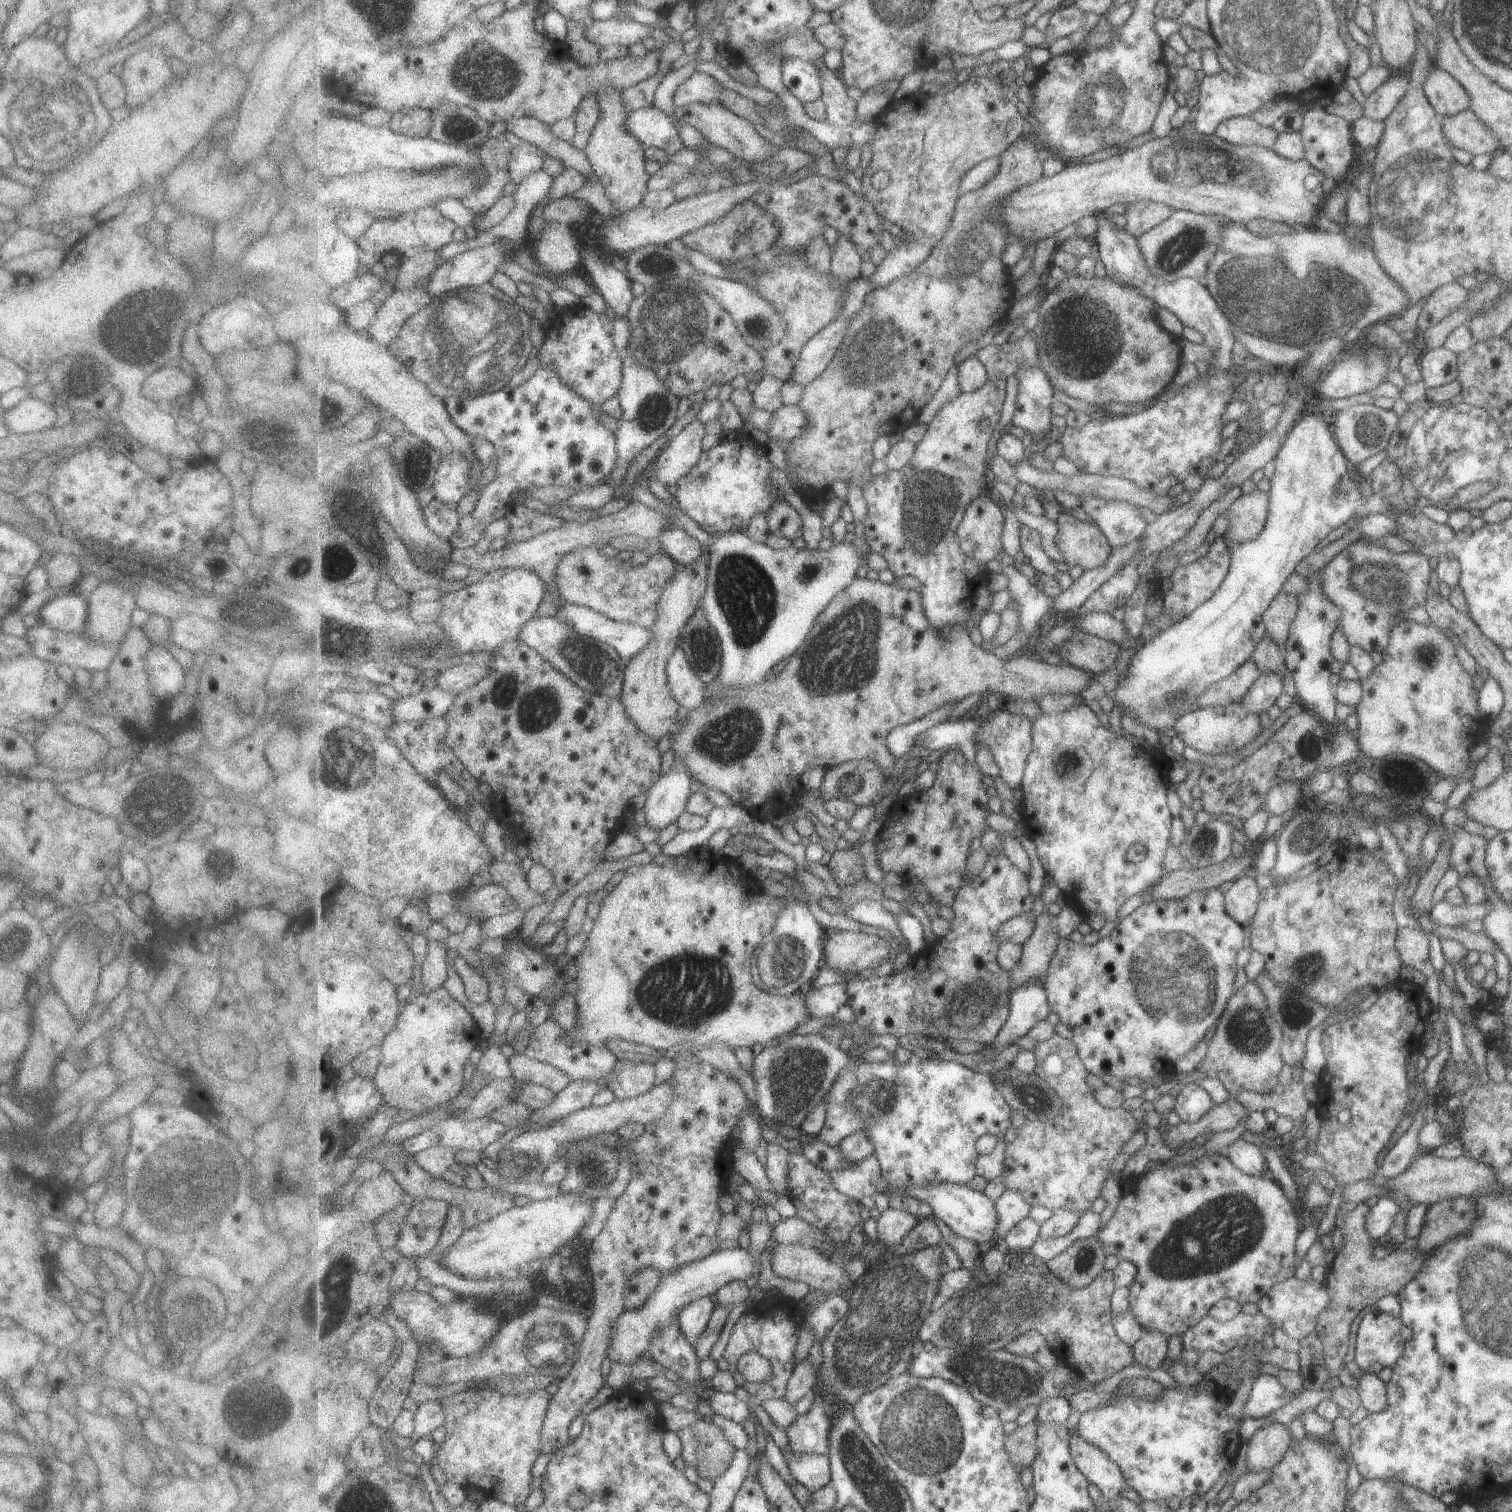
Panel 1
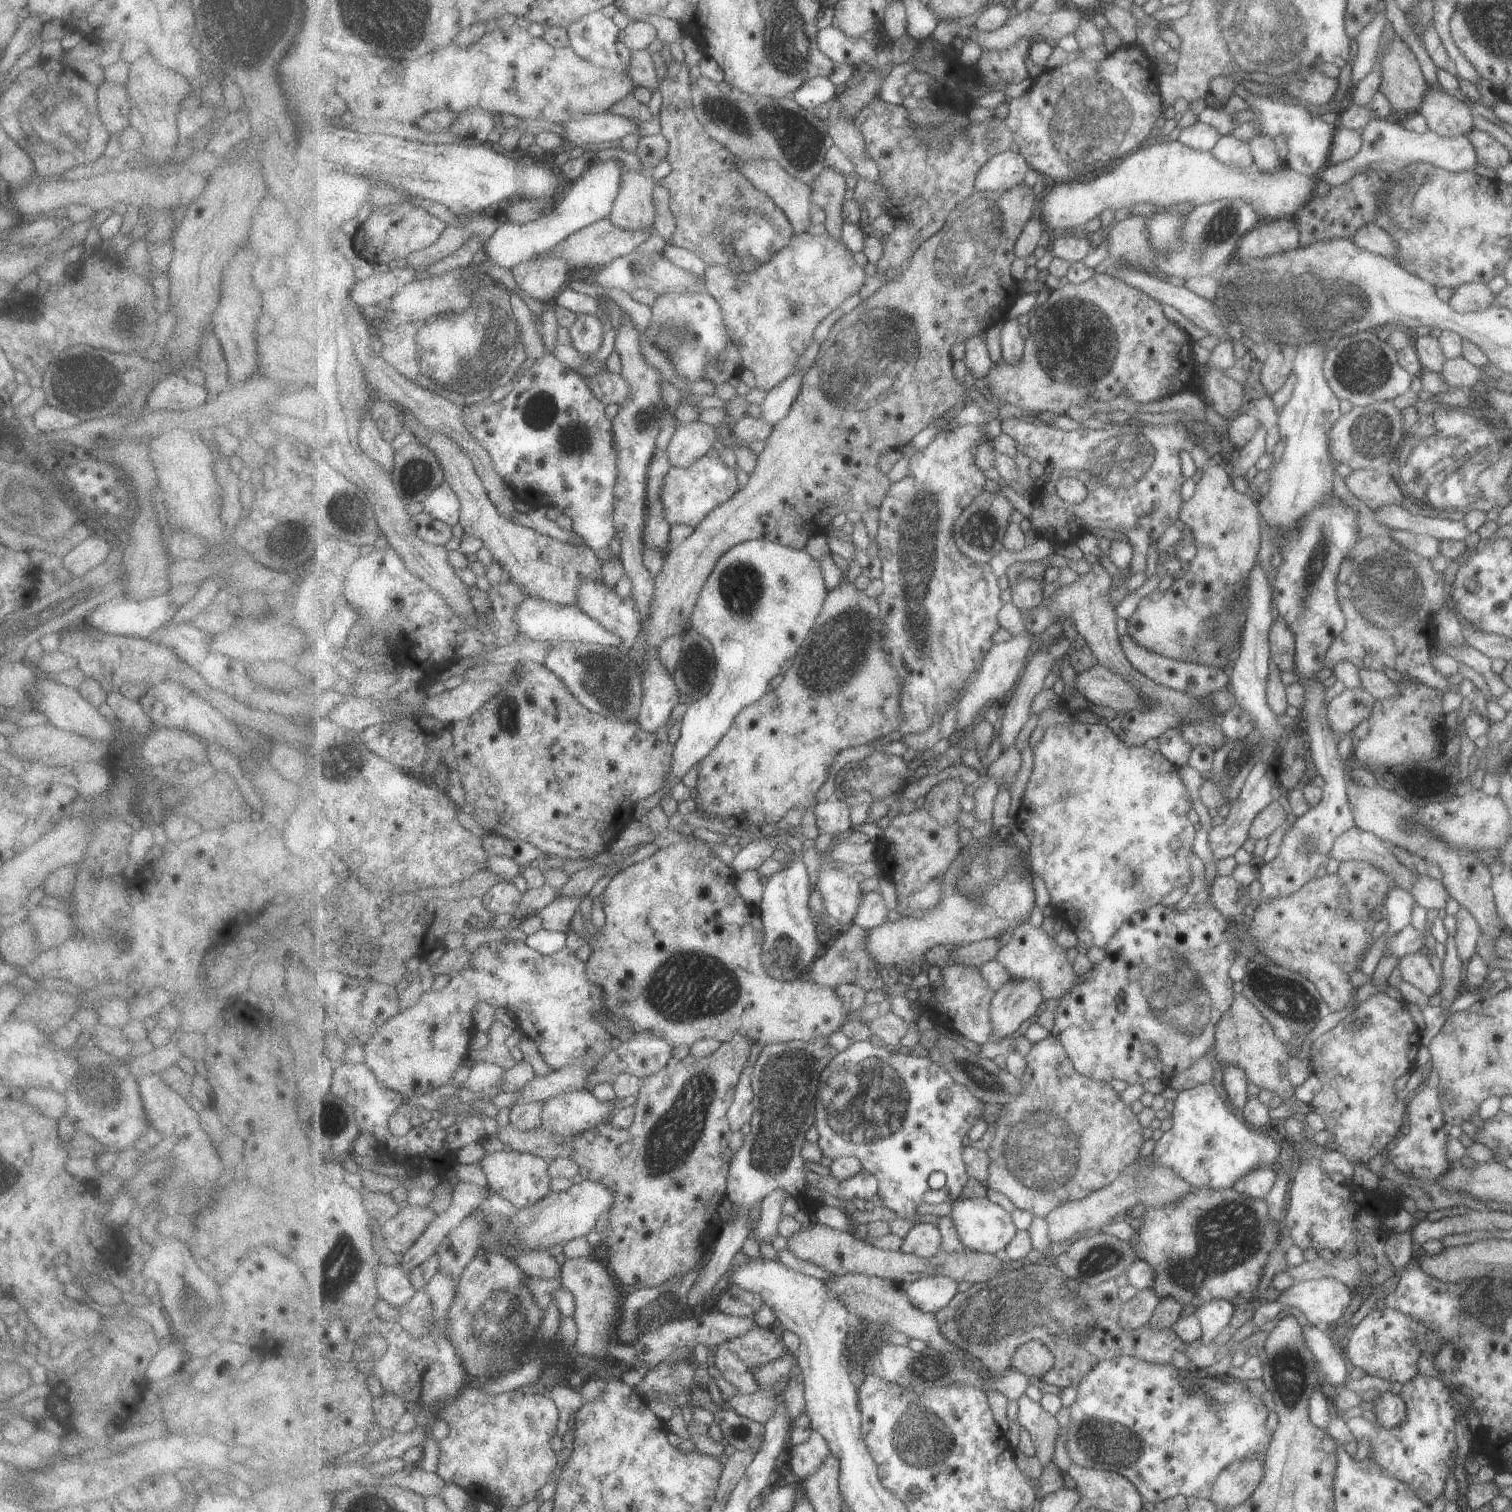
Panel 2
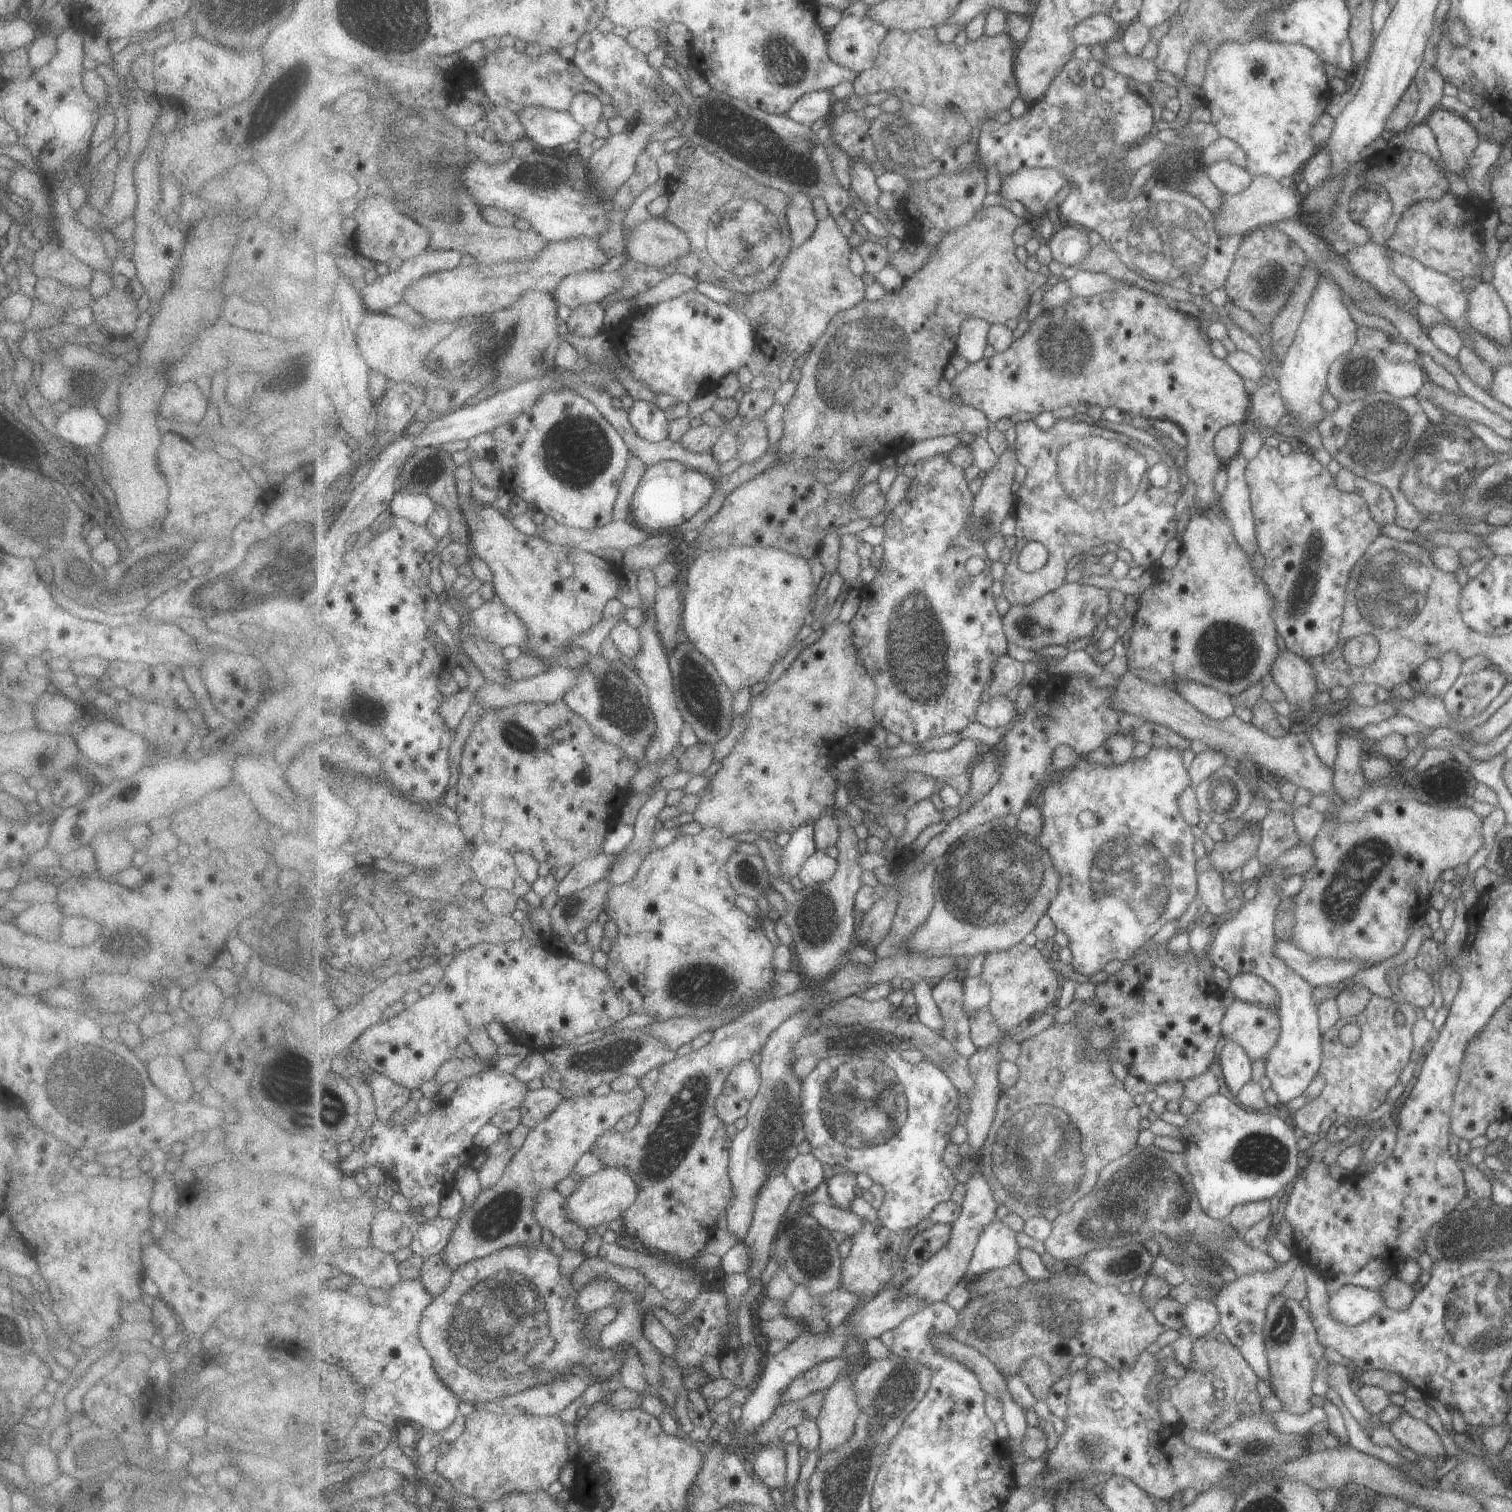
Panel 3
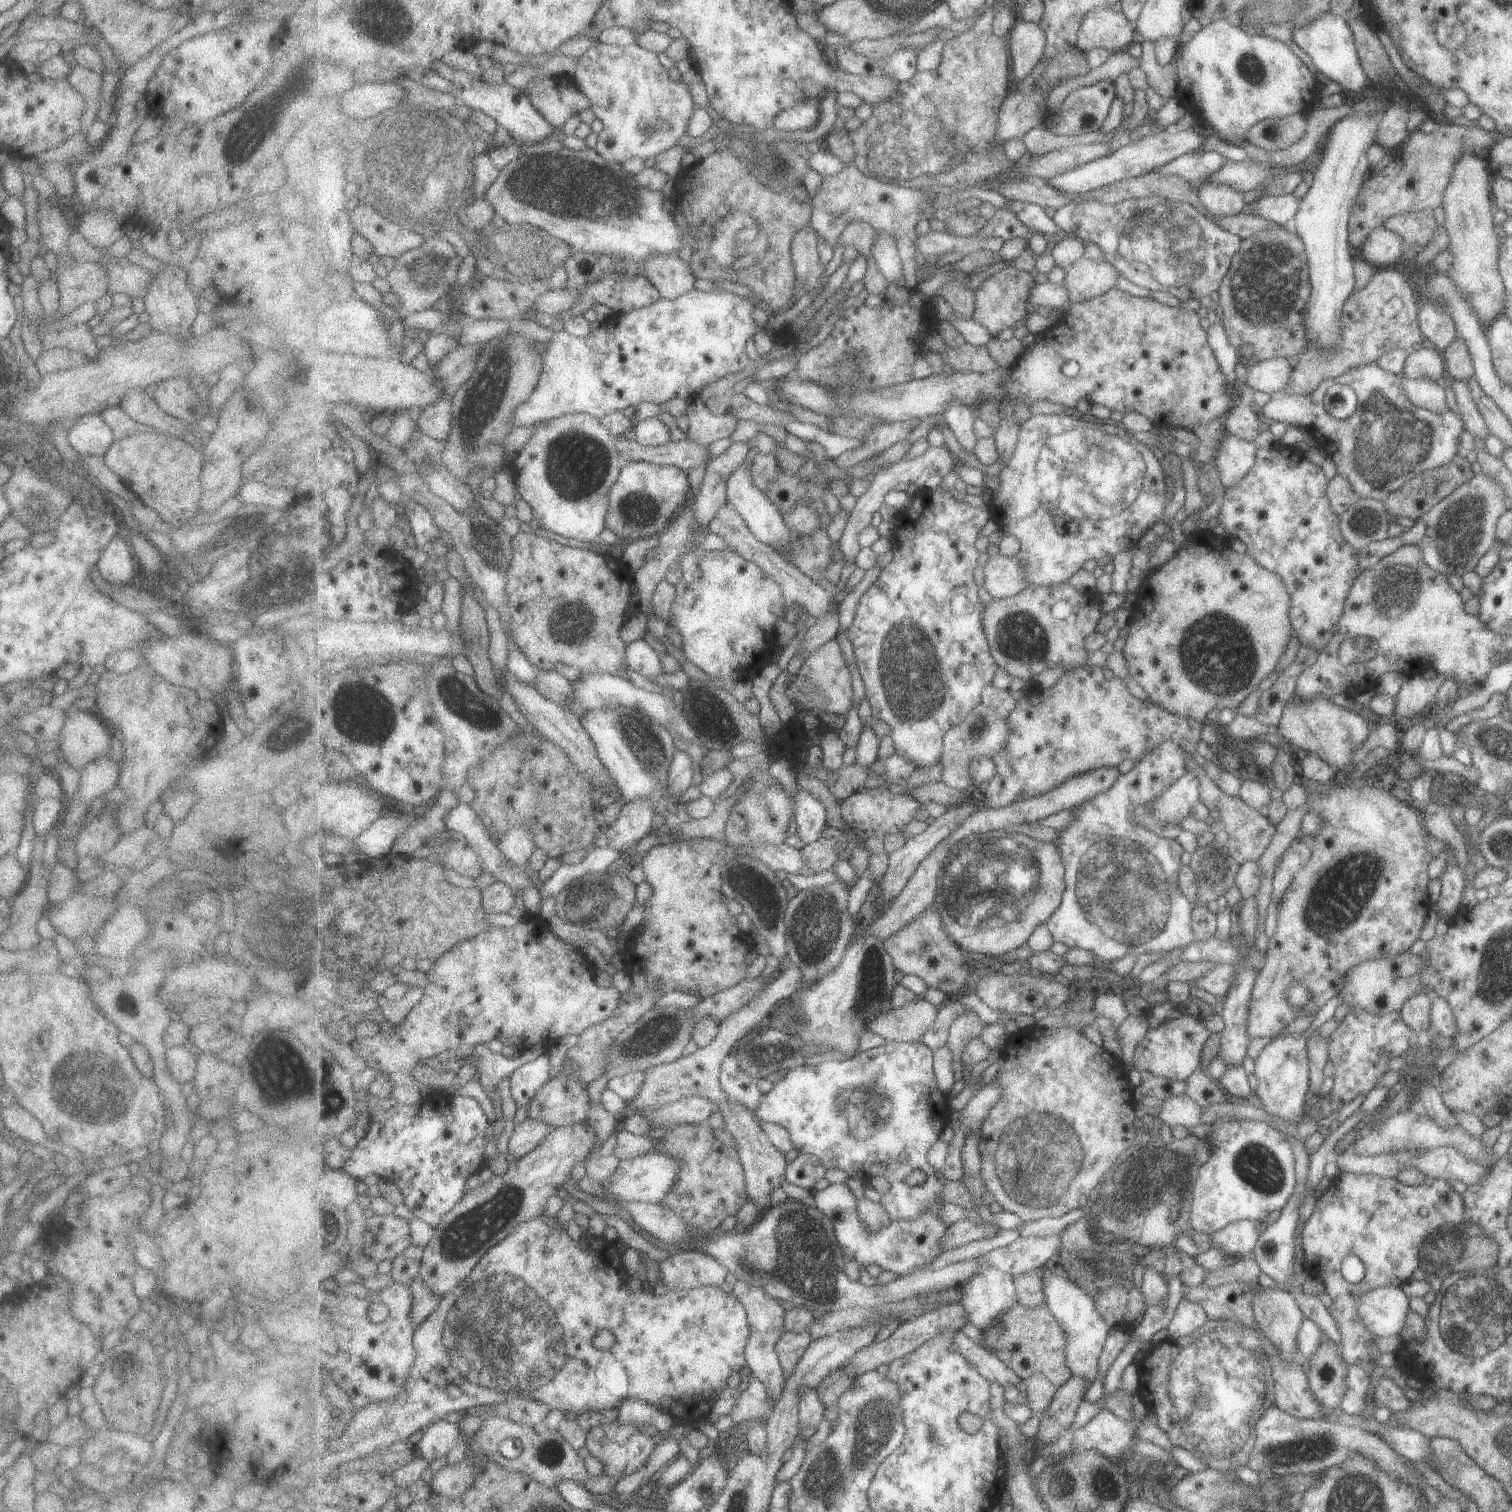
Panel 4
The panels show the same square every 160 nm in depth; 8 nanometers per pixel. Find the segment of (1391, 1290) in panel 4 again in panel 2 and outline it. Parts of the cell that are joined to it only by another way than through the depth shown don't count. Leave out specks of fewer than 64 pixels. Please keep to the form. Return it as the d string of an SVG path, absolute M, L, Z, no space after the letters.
M1314 1279L1294 1283L1282 1291L1278 1302L1293 1306L1304 1312L1306 1318L1313 1322L1330 1324L1340 1320L1346 1310L1353 1309L1350 1304L1354 1294L1343 1282L1336 1279Z

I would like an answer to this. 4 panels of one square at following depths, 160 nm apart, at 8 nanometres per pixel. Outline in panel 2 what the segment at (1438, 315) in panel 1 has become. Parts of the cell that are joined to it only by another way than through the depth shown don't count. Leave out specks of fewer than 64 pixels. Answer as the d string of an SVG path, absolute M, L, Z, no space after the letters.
M1464 283L1453 289L1448 304L1459 313L1481 311L1494 304L1495 296L1485 284Z

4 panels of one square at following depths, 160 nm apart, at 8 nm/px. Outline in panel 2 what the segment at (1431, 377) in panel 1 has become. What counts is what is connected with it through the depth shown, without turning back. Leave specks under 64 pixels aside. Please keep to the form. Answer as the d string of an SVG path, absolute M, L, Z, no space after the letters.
M1462 355L1446 359L1441 369L1435 373L1438 373L1439 377L1451 387L1468 388L1473 384L1485 381L1481 370Z

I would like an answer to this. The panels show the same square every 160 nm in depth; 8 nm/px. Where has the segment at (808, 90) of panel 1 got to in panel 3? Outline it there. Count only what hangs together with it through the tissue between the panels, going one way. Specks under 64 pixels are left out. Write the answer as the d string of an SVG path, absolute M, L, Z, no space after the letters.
M822 89L805 94L790 109L790 114L805 123L814 123L816 120L829 119L834 102L832 89Z

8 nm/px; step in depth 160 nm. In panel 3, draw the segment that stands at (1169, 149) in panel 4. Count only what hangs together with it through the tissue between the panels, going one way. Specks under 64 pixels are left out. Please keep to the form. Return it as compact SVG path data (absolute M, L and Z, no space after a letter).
M1034 167L1008 175L999 192L1007 203L1021 201L1029 214L1045 218L1048 214L1048 211L1042 210L1045 204L1070 182L1072 180L1058 169Z

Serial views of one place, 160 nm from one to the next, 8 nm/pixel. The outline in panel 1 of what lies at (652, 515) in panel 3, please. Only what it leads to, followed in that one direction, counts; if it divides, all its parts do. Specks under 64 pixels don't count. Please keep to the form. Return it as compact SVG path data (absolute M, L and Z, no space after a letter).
M742 430L735 439L723 438L718 445L703 454L688 476L679 480L676 497L681 509L711 534L746 531L758 514L768 514L776 502L786 498L784 492L772 482L772 469L776 467L770 462L766 451L766 447L746 430Z

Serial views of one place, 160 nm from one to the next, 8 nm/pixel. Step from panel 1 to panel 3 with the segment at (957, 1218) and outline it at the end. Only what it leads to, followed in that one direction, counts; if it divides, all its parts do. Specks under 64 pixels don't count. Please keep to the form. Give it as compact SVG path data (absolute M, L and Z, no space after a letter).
M994 1220L988 1224L980 1236L965 1283L973 1295L980 1280L986 1280L994 1270L1004 1270L1020 1260L1021 1248L1016 1233L1004 1220Z

